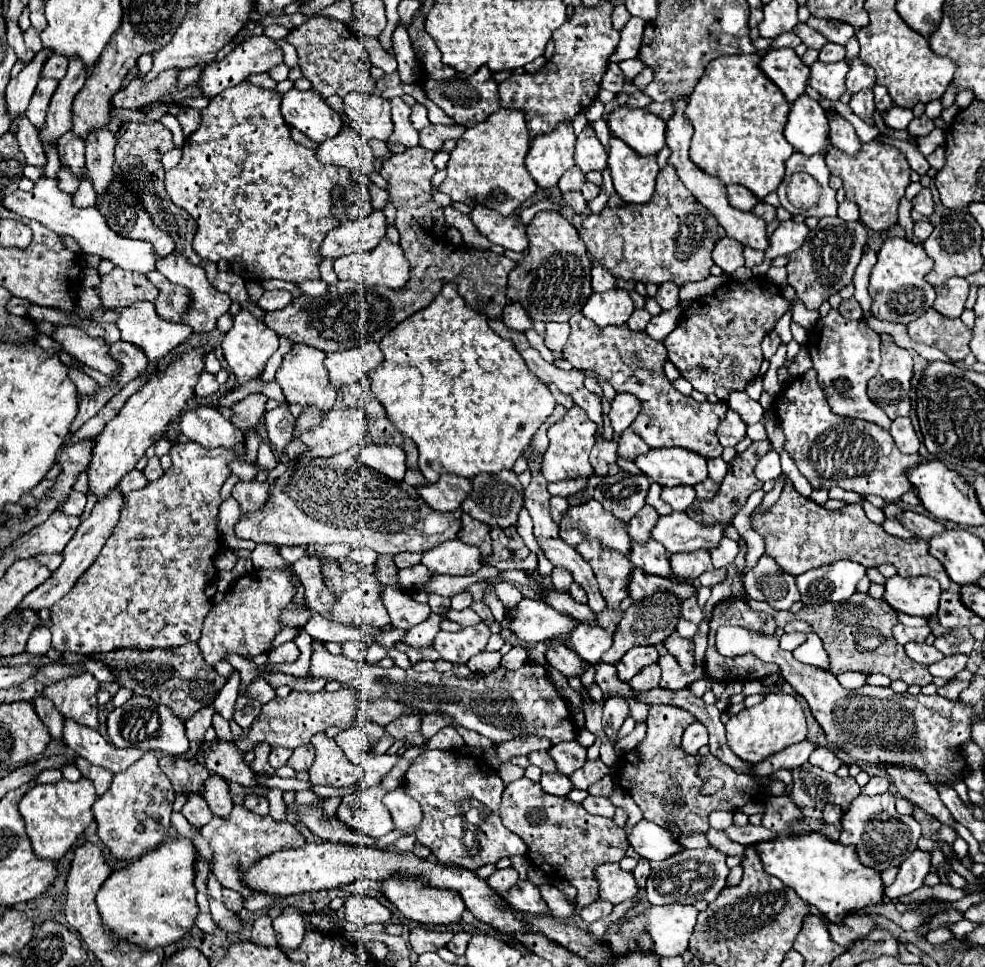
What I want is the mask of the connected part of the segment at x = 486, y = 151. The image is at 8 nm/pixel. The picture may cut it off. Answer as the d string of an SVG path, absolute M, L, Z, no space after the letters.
M500 109L498 113L492 113L492 117L486 121L468 127L456 141L440 191L452 201L460 201L470 207L484 205L498 211L502 217L512 215L538 189L524 167L530 141L532 139L524 123L524 113L520 109Z

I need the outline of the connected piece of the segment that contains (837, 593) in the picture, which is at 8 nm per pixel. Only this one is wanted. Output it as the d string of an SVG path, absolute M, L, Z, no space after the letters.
M842 559L798 575L796 585L804 605L822 605L826 601L844 601L852 597L864 575L866 567L856 561Z

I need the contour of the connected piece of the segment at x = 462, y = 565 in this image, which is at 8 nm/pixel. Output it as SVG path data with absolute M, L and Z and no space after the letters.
M450 539L426 551L422 565L436 575L470 575L482 567L478 547L466 545L460 539Z

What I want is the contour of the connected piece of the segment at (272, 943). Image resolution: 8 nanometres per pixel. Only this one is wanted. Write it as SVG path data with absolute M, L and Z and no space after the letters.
M268 915L254 921L252 941L254 941L256 945L262 945L262 947L276 947L276 937L274 937L274 929L272 929L272 919L270 919Z

